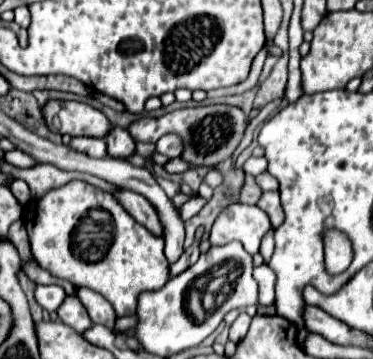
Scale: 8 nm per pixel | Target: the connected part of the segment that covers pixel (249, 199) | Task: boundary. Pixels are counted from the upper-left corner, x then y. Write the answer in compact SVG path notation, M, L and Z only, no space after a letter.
M246 176L246 184L244 184L244 188L242 188L240 202L244 202L244 204L256 204L260 196L262 196L262 190L256 186L254 178L252 178L252 176Z

